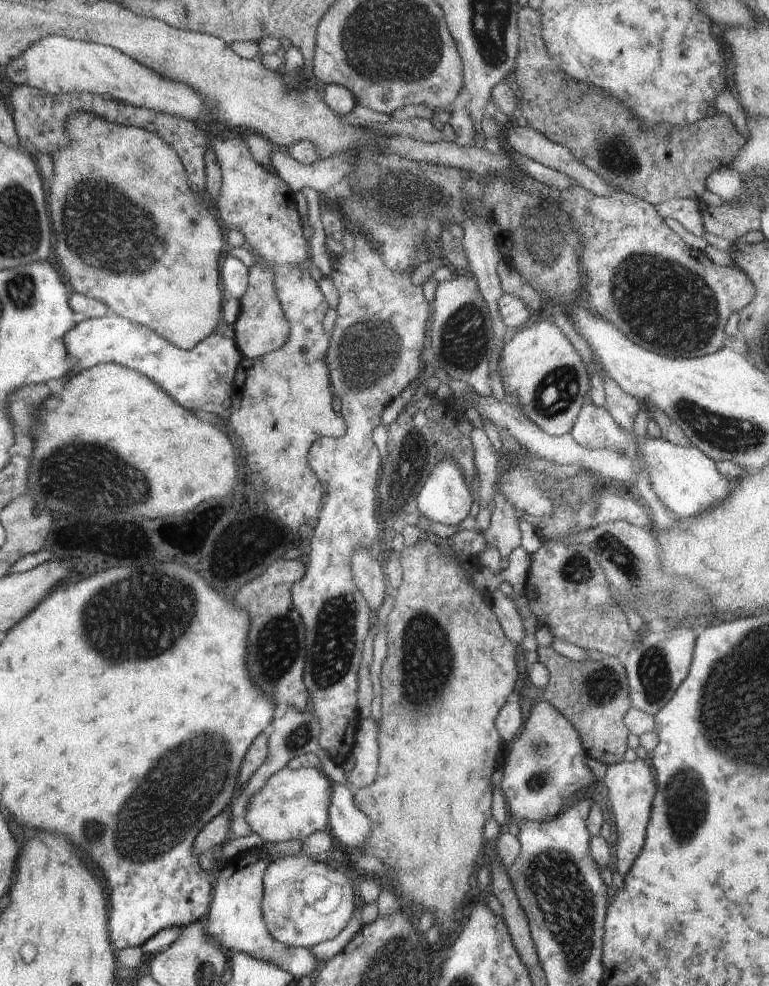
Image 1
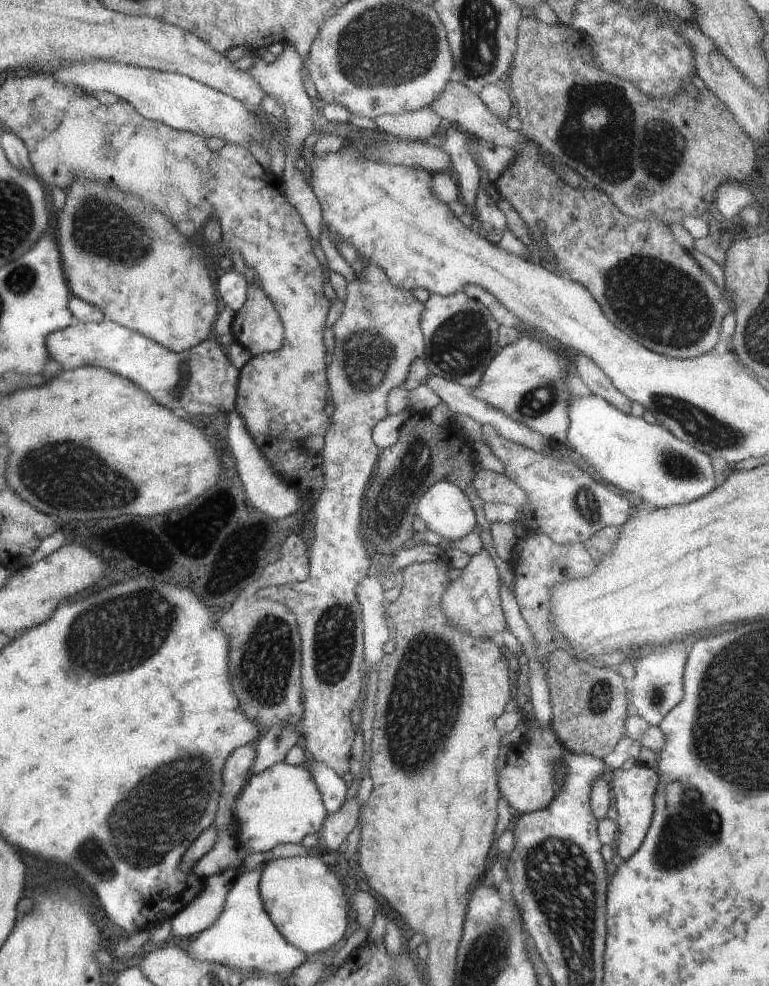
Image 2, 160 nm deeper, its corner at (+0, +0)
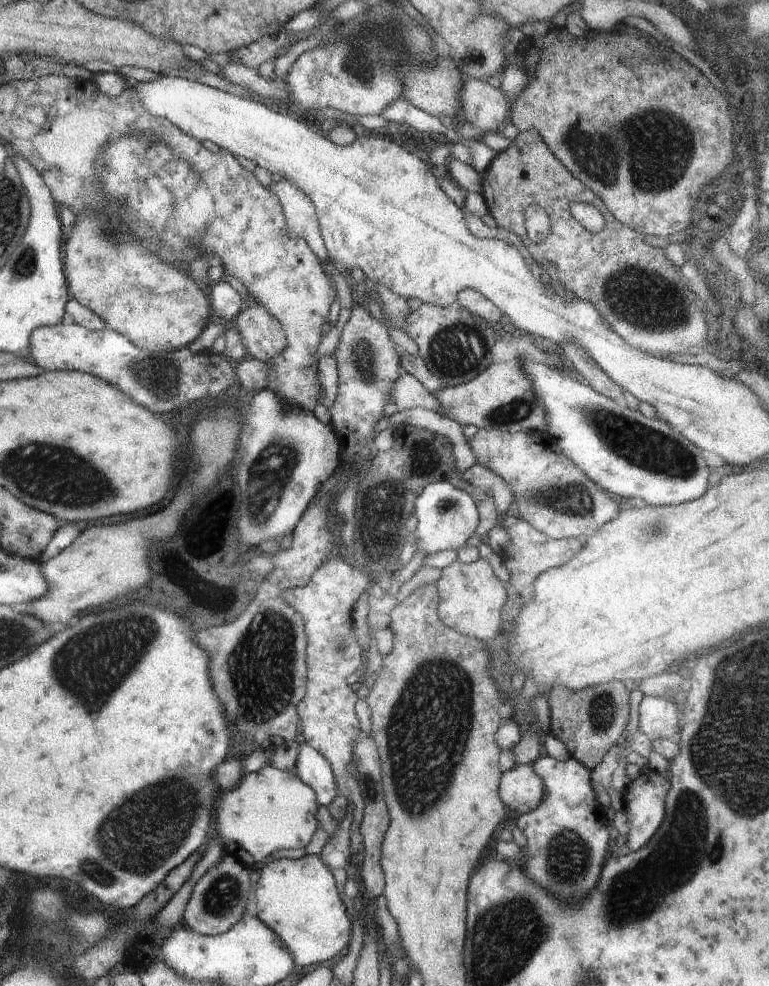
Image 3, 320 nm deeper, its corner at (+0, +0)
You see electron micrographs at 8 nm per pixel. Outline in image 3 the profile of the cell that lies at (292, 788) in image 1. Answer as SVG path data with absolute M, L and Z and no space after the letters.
M267 764L254 773L242 774L239 783L232 790L222 794L220 800L217 798L213 820L227 854L235 856L242 864L255 869L267 862L275 850L306 848L319 827L317 819L319 805L314 790L310 785L304 784L294 772L281 771Z

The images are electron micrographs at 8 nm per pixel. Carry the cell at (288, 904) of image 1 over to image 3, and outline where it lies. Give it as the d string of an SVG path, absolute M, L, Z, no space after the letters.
M306 855L301 859L269 859L259 868L260 878L256 886L256 906L258 918L286 945L295 966L312 966L334 958L348 948L351 930L354 927L346 905L340 899L336 889L335 878L319 855Z

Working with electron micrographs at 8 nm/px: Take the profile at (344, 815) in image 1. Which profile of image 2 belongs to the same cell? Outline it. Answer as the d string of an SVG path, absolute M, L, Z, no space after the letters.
M314 761L308 767L312 778L318 787L325 809L328 813L335 813L342 808L345 801L349 799L353 791L332 769L325 764Z

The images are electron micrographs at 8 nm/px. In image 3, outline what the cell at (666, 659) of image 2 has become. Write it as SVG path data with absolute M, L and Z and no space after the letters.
M642 696L639 703L639 729L645 732L653 741L656 739L669 739L680 731L679 721L682 715L678 707L662 697Z

